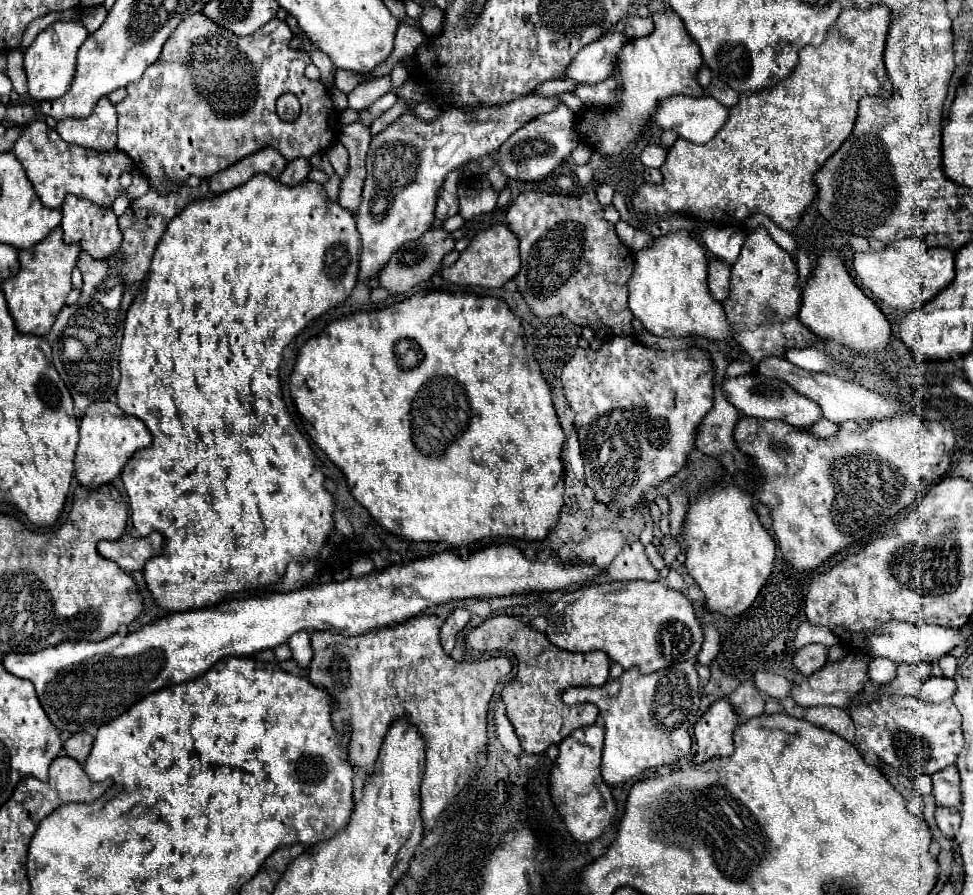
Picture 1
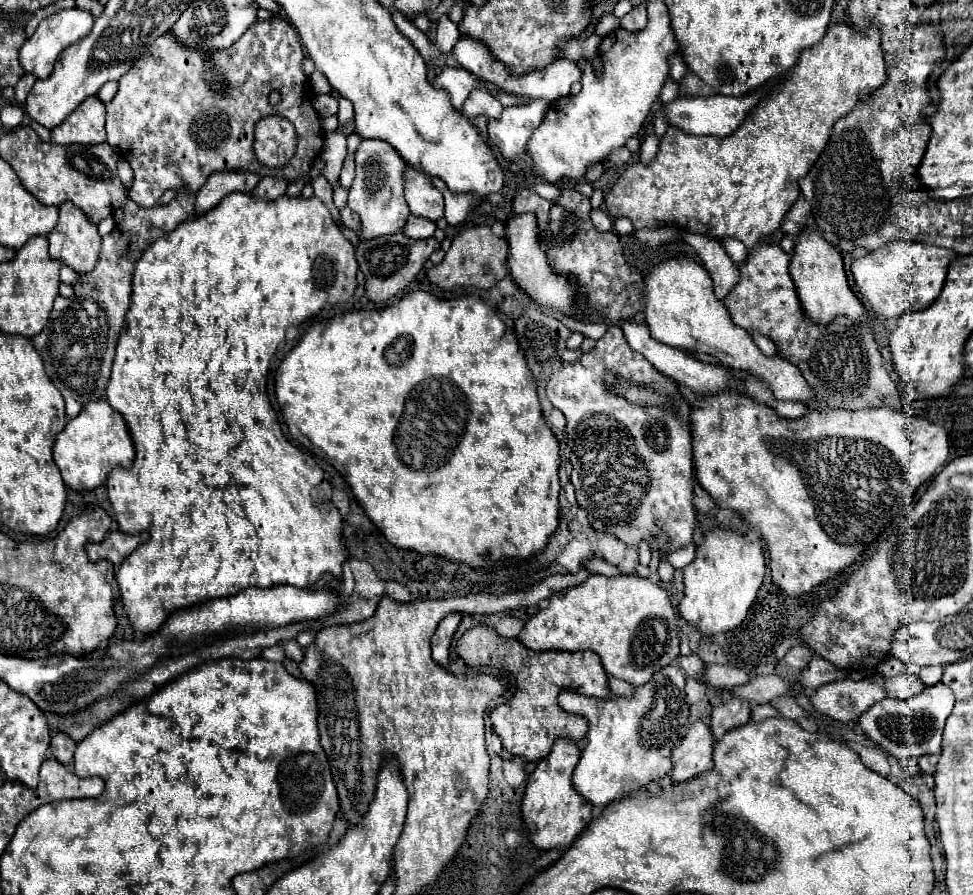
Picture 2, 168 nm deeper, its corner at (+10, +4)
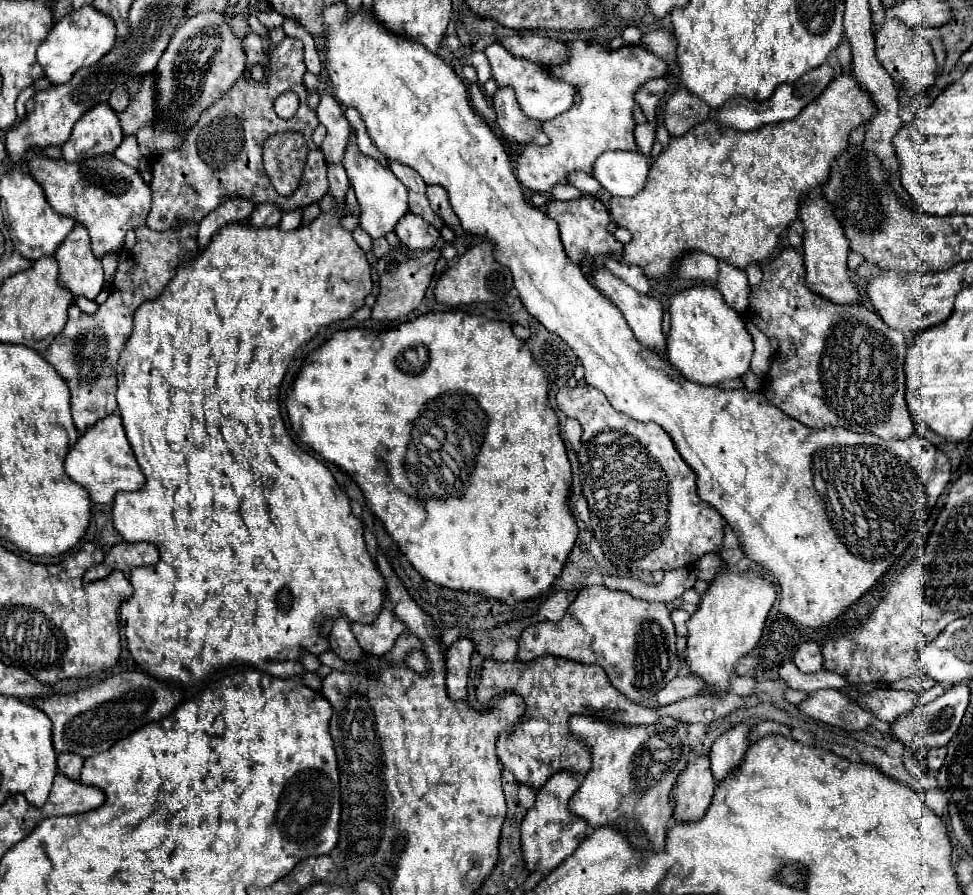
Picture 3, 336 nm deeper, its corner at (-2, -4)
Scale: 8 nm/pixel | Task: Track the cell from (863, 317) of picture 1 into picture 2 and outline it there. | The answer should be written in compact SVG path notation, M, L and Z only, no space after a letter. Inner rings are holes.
M808 221L808 227L804 227L800 231L800 235L796 237L794 255L790 261L790 277L794 279L802 309L812 321L830 323L838 315L846 315L856 321L866 319L866 311L864 311L862 303L848 287L848 279L844 273L844 263L842 263L840 253L830 243L824 241L824 237L818 233L814 221Z

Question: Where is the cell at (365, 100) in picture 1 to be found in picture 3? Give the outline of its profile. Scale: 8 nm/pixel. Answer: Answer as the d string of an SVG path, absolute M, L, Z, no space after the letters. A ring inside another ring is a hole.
M322 93L316 113L318 113L320 123L328 129L328 135L322 141L320 149L322 149L328 163L340 163L344 157L344 149L348 145L348 137L350 137L352 127L350 127L348 119L344 117L340 103L328 93Z

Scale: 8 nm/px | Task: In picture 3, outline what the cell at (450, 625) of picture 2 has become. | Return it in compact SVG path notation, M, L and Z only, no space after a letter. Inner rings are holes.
M460 637L446 651L446 689L452 699L466 697L466 683L470 673L470 657L474 645L468 637Z

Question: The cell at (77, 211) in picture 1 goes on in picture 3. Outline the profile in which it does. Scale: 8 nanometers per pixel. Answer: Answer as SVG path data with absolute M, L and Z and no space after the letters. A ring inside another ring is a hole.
M76 223L54 257L60 265L60 283L72 291L72 297L84 295L94 299L102 291L102 263L100 257L92 253L88 229L84 229L84 225Z

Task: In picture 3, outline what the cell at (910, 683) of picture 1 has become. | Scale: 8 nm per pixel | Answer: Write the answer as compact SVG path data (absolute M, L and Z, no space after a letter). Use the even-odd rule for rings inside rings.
M820 689L798 707L808 717L844 731L862 731L876 719L872 711L868 713L868 709L860 709L860 705L852 697L846 697L840 689Z

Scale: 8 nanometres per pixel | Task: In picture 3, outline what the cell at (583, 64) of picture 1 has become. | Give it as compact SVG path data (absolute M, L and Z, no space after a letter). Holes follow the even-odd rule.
M490 43L486 47L486 57L494 75L494 81L498 87L512 87L516 93L516 99L522 107L522 111L534 119L534 121L548 121L564 111L568 111L574 105L574 95L576 95L576 87L572 83L566 83L564 79L554 77L552 73L548 73L548 69L528 61L528 59L518 59L512 57L500 43Z

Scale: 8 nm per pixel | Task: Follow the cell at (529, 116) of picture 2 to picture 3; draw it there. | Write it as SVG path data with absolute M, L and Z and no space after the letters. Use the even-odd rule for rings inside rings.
M498 89L494 95L494 111L502 133L518 145L546 145L548 137L542 133L542 123L528 119L520 109L512 89Z

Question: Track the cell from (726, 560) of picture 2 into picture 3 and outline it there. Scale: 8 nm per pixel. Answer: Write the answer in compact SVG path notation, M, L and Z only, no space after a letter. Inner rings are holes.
M760 571L718 573L700 599L696 613L688 619L686 661L692 675L708 681L712 693L722 693L730 685L730 675L740 657L750 653L762 637L766 615L776 601L776 585Z

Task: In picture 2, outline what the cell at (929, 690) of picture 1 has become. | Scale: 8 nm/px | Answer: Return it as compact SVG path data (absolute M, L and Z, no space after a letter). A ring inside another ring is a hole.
M902 673L902 675L886 679L886 695L888 697L910 699L910 697L918 695L920 691L924 691L924 683L916 675Z

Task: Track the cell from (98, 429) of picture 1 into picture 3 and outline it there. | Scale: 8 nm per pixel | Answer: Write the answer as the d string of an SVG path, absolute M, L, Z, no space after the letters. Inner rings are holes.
M112 413L88 427L66 455L66 473L82 485L94 503L110 503L118 491L138 491L144 485L144 473L138 467L120 413Z

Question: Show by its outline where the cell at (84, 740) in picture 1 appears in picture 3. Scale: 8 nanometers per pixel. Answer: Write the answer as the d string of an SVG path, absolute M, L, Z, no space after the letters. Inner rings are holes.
M58 753L58 769L60 773L64 773L70 779L78 779L80 777L80 769L82 769L84 759L76 753Z

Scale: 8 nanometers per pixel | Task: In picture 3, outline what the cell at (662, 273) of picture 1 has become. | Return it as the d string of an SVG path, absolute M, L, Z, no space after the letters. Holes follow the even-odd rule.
M698 285L676 293L670 299L670 335L666 339L668 361L686 379L700 385L718 385L750 371L754 353L752 337L744 319L726 305L722 293L712 285Z

